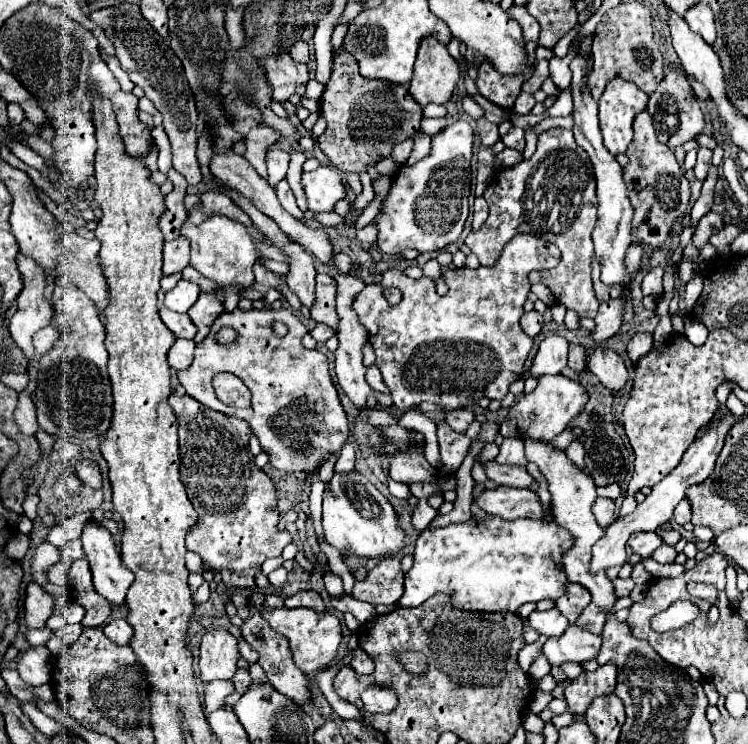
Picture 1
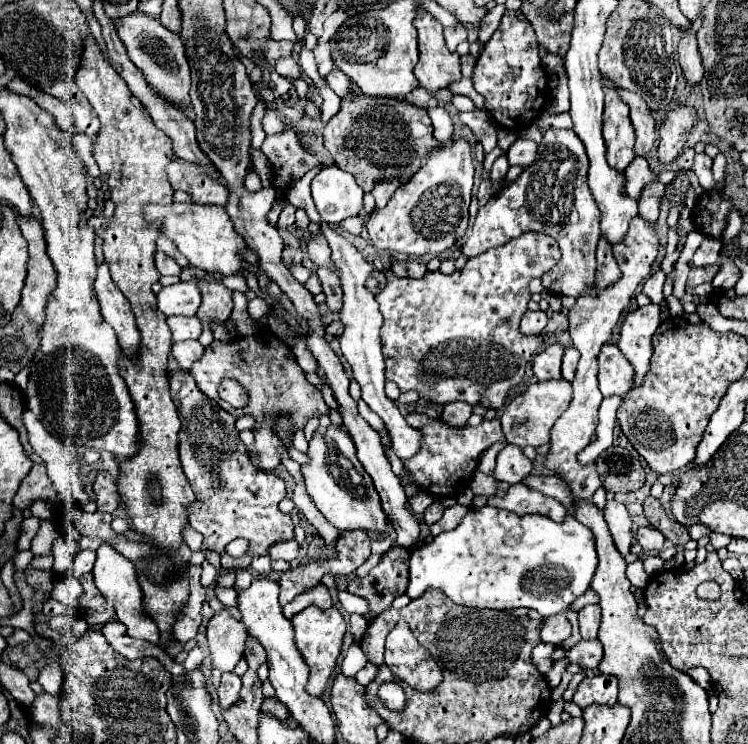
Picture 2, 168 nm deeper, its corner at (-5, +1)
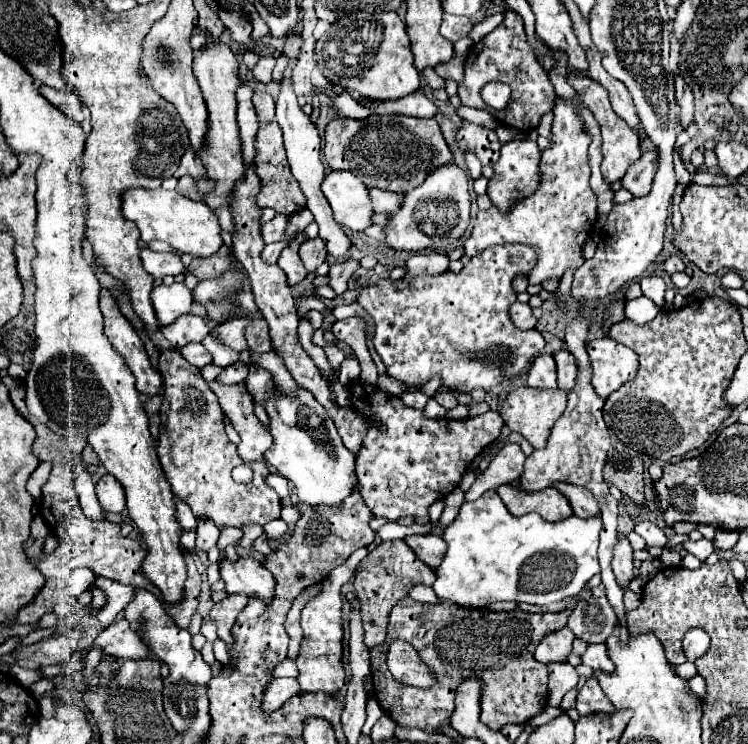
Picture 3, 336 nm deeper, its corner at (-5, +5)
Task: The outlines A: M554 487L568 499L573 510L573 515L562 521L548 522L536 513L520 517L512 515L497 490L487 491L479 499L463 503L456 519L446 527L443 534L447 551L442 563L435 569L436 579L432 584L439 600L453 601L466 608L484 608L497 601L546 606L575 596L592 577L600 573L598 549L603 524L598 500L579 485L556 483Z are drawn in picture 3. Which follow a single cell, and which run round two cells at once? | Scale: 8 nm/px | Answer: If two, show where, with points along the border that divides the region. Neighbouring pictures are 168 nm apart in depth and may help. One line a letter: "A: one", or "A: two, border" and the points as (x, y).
A: two, border (573, 513), (575, 516), (585, 519), (594, 515), (600, 516)

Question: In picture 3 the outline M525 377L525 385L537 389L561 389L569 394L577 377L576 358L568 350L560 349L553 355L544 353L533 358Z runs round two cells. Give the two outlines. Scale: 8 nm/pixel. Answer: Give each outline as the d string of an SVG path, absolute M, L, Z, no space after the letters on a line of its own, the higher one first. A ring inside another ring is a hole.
M560 349L553 354L557 367L557 389L569 394L577 377L576 358L568 350Z
M544 353L533 358L525 377L525 385L537 389L557 389L557 367L552 354Z

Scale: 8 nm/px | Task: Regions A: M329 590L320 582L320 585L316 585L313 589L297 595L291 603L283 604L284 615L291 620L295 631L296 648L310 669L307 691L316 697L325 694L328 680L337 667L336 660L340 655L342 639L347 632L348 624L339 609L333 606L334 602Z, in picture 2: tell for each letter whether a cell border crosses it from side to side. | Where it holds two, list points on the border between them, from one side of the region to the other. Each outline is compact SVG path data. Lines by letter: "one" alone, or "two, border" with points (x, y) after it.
A: two, border (332, 606), (306, 606), (291, 619)

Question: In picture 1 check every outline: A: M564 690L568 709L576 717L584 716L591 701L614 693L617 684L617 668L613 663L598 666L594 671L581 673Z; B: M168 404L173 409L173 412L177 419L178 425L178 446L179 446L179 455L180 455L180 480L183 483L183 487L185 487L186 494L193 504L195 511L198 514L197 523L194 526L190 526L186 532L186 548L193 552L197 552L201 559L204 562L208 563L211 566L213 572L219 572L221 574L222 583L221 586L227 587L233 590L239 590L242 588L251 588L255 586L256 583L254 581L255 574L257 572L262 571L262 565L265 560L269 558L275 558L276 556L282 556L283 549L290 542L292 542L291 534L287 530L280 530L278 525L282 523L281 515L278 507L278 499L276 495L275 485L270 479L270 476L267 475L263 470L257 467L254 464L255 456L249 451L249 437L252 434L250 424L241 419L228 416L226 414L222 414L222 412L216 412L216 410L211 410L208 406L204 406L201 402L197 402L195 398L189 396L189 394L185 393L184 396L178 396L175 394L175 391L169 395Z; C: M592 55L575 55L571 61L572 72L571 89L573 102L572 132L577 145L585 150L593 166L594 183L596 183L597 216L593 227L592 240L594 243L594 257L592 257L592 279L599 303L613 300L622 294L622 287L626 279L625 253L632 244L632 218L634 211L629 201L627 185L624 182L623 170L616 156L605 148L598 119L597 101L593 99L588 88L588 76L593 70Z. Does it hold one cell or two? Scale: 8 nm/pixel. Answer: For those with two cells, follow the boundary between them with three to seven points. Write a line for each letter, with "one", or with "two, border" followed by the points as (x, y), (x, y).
A: one
B: one
C: two, border (595, 256), (599, 264), (599, 278), (604, 283), (619, 283), (622, 286)

